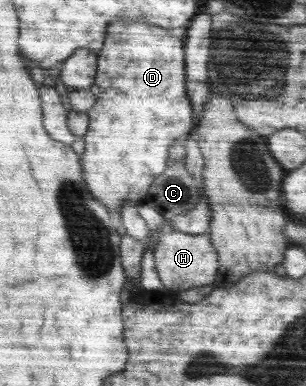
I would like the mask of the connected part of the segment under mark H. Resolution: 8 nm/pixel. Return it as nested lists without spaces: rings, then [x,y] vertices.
[[[170,230],[164,233],[156,247],[154,257],[157,273],[161,282],[164,283],[166,291],[170,295],[176,295],[181,291],[194,289],[203,286],[210,286],[216,277],[216,269],[219,268],[220,258],[212,239],[206,234],[188,234],[178,230]]]

